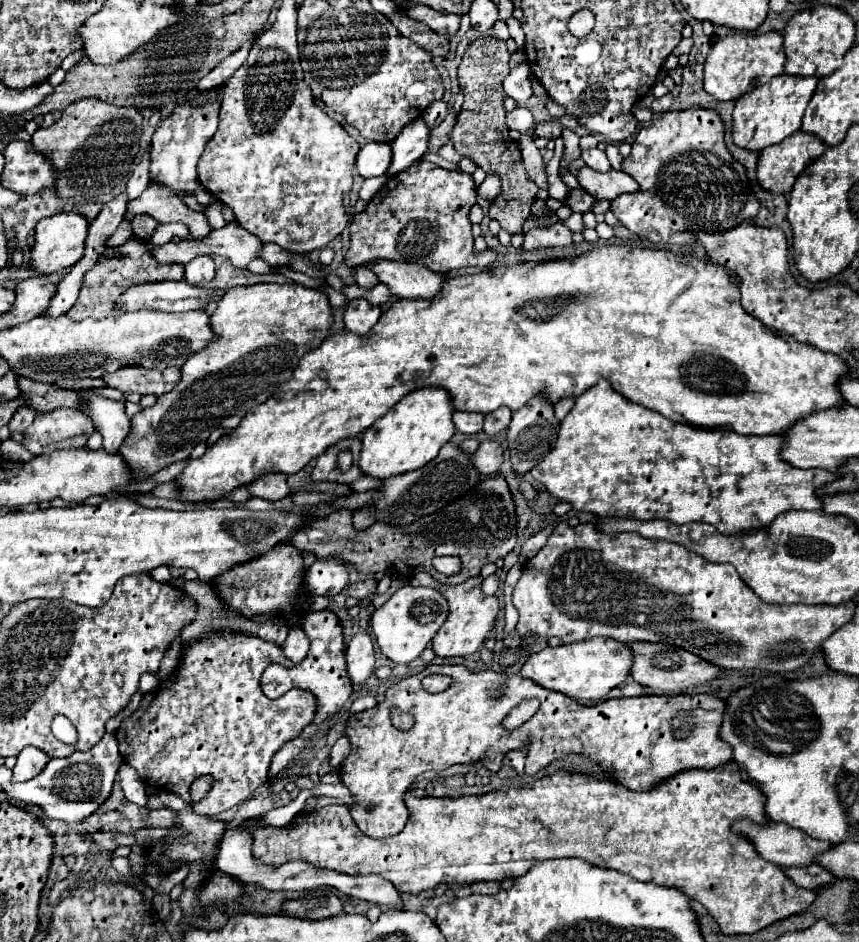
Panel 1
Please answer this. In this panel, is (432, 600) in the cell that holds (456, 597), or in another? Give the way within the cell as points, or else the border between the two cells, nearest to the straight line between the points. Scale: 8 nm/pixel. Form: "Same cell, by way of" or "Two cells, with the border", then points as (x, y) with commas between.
Two cells, with the border (410, 583), (414, 586), (436, 589), (447, 599), (449, 606), (447, 620), (439, 629), (439, 632), (435, 633), (430, 646)

